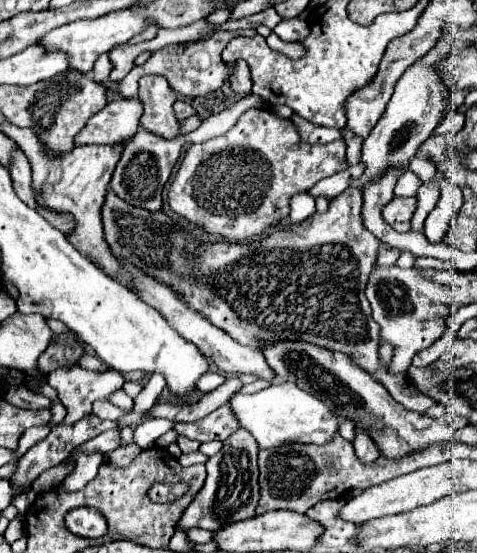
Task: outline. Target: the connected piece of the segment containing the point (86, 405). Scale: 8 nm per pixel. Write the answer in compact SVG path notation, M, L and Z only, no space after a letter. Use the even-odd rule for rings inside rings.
M74 365L52 371L48 375L48 385L58 391L58 399L68 409L66 419L57 425L72 425L91 414L92 403L96 399L108 399L110 393L120 389L124 379L114 370L94 373Z

